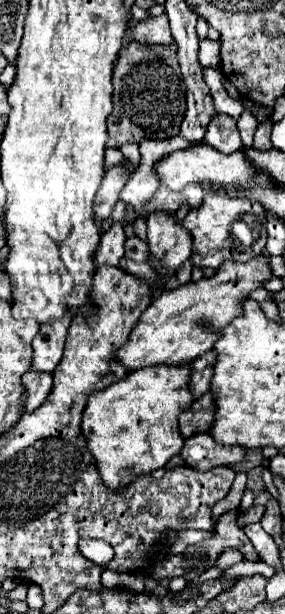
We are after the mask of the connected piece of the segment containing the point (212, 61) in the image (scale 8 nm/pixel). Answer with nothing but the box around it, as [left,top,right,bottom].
[198,40,220,68]

